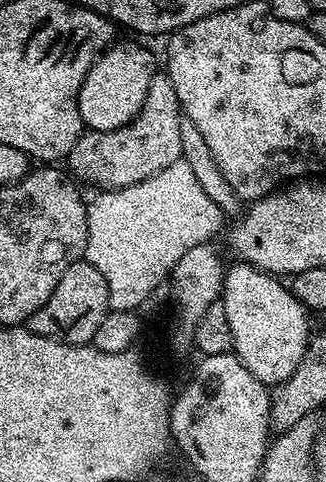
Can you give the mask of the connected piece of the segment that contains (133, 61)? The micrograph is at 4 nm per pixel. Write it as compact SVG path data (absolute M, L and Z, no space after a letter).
M121 41L99 54L93 67L89 67L89 75L85 75L85 83L81 83L77 107L84 126L93 133L112 133L128 125L141 111L149 83L157 72L155 61L145 46L135 41Z

